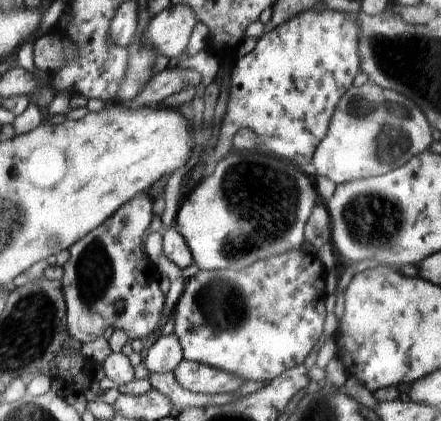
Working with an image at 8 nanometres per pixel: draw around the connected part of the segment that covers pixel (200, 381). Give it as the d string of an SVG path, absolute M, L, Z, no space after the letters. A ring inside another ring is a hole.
M185 358L173 375L183 389L200 394L235 394L244 383L239 376Z

